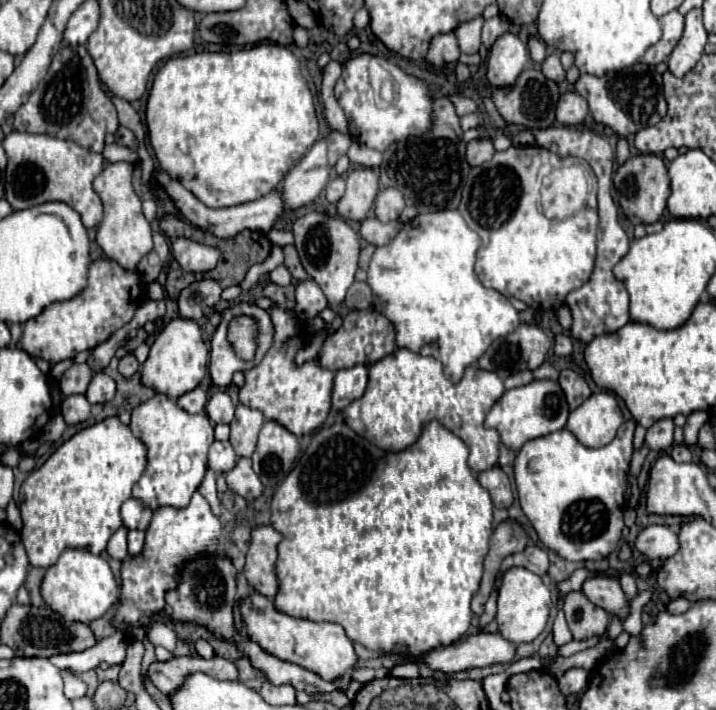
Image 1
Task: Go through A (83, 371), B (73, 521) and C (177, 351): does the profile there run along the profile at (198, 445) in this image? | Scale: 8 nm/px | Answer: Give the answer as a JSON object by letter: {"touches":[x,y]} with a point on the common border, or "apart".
{"A":"apart","B":{"touches":[145,457]},"C":{"touches":[166,395]}}

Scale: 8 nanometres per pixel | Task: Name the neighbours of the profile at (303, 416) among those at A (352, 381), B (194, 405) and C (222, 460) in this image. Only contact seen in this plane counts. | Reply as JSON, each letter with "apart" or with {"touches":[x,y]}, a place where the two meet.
{"A":{"touches":[331,392]},"B":"apart","C":"apart"}

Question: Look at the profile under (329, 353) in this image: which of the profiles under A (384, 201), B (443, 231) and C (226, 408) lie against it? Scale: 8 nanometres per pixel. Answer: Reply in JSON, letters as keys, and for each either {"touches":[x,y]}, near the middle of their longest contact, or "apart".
{"A":"apart","B":{"touches":[390,323]},"C":"apart"}

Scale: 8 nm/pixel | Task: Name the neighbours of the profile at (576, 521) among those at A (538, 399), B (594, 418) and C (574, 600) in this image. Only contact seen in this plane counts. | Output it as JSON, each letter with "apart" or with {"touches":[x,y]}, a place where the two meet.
{"A":{"touches":[540,436]},"B":{"touches":[589,446]},"C":"apart"}

